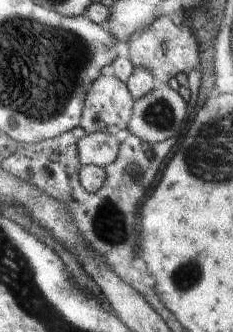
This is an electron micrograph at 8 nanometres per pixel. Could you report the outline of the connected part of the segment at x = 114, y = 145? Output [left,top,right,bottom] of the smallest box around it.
[76,131,120,168]

